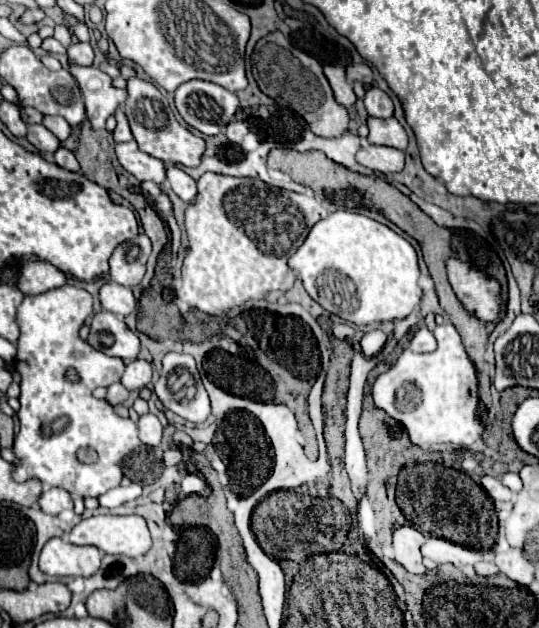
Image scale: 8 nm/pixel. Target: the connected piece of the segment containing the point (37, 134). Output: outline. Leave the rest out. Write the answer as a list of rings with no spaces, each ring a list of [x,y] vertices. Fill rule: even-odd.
[[[28,125],[28,141],[42,153],[54,153],[60,147],[60,141],[44,125]]]

